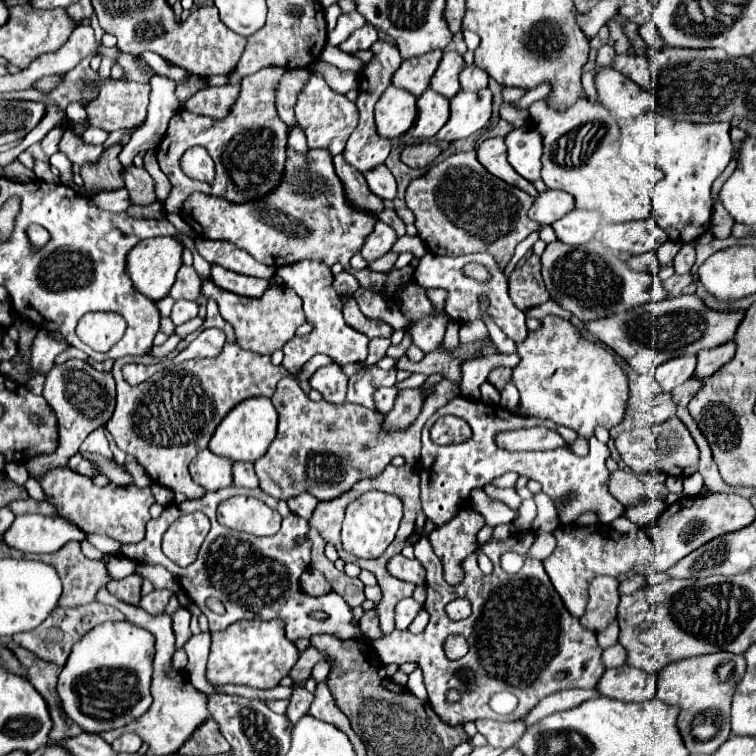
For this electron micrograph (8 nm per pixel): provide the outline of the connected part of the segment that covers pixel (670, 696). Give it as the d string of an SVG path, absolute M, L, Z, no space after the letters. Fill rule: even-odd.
M718 652L718 654L706 654L706 656L696 656L696 658L686 658L676 664L668 664L664 672L658 674L658 692L656 696L662 702L676 704L680 706L680 716L678 716L678 728L684 738L686 748L690 754L714 754L730 736L730 702L732 694L742 680L746 670L746 660L744 656L738 654L728 654L728 652ZM732 662L734 670L728 676L728 680L720 680L716 670L718 666Z

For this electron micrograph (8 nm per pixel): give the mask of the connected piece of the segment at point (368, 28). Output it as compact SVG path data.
M366 22L362 28L358 28L356 32L352 32L352 36L348 36L348 38L340 44L340 50L342 50L342 52L364 50L364 48L370 48L376 40L378 40L376 28Z

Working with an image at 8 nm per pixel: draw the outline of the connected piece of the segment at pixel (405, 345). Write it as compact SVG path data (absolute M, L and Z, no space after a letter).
M410 326L406 328L404 338L400 345L398 346L391 345L386 352L386 356L390 356L398 360L399 358L406 354L406 351L412 344L412 339L410 338L410 334L408 333L409 328Z

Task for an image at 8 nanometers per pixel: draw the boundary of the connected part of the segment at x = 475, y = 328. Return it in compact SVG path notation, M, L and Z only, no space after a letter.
M481 320L462 323L459 328L459 341L461 343L474 342L488 335L488 330Z

